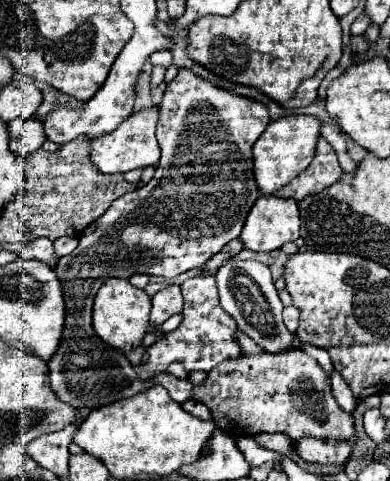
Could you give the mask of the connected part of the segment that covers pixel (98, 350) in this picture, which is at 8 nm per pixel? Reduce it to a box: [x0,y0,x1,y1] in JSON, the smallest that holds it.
[47,70,271,408]

